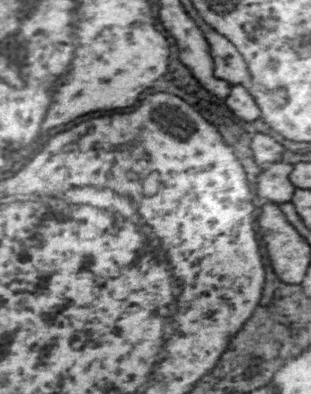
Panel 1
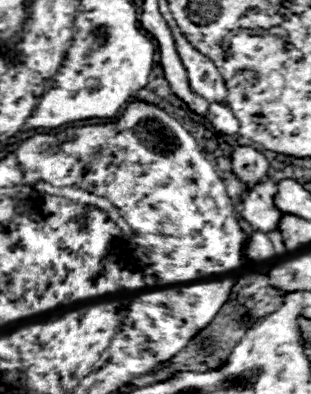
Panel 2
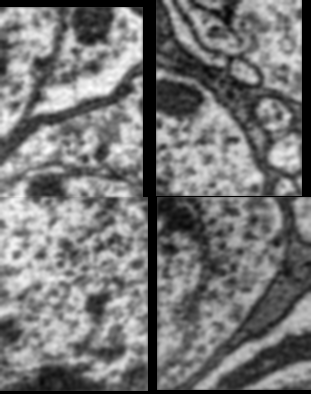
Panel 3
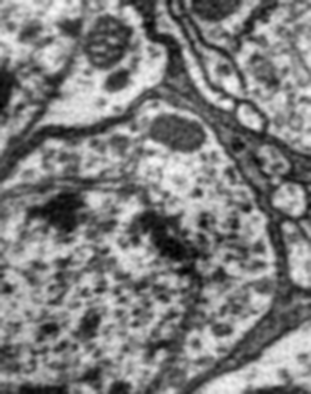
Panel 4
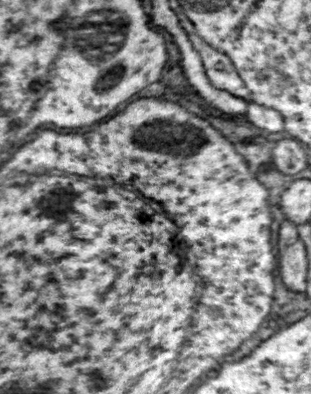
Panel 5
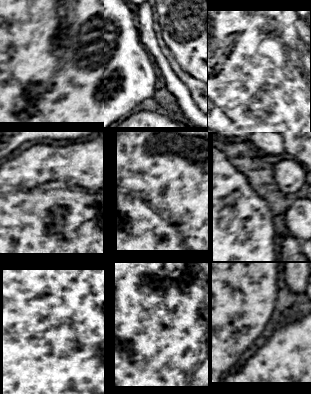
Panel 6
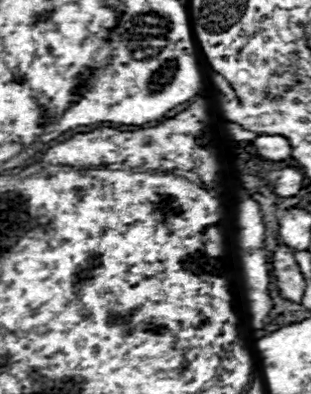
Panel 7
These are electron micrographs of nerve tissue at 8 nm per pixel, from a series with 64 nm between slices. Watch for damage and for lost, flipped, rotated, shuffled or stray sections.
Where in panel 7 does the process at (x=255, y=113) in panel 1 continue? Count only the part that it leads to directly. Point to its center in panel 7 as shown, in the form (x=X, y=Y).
(x=274, y=148)

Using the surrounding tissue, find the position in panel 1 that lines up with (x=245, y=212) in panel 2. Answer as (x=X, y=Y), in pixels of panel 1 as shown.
(x=262, y=191)

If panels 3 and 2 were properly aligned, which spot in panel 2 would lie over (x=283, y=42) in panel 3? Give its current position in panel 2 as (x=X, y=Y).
(x=271, y=97)

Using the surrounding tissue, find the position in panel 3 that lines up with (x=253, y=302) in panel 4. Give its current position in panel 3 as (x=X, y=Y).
(x=267, y=261)

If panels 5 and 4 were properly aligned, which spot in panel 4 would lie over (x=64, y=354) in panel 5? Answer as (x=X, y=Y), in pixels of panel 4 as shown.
(x=69, y=348)

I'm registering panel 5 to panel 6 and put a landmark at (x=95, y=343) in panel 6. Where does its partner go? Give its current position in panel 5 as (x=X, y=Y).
(x=95, y=313)

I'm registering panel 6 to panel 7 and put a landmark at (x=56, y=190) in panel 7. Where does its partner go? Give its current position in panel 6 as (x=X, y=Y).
(x=6, y=208)

